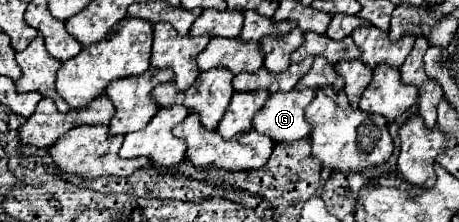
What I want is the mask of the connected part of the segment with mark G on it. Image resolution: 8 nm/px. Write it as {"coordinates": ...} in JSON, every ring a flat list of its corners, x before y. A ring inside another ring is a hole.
{"coordinates":[[291,90,287,94,269,94,267,102,255,114,255,130,271,136,275,142,295,142,309,136,305,108,315,98,313,90]]}

